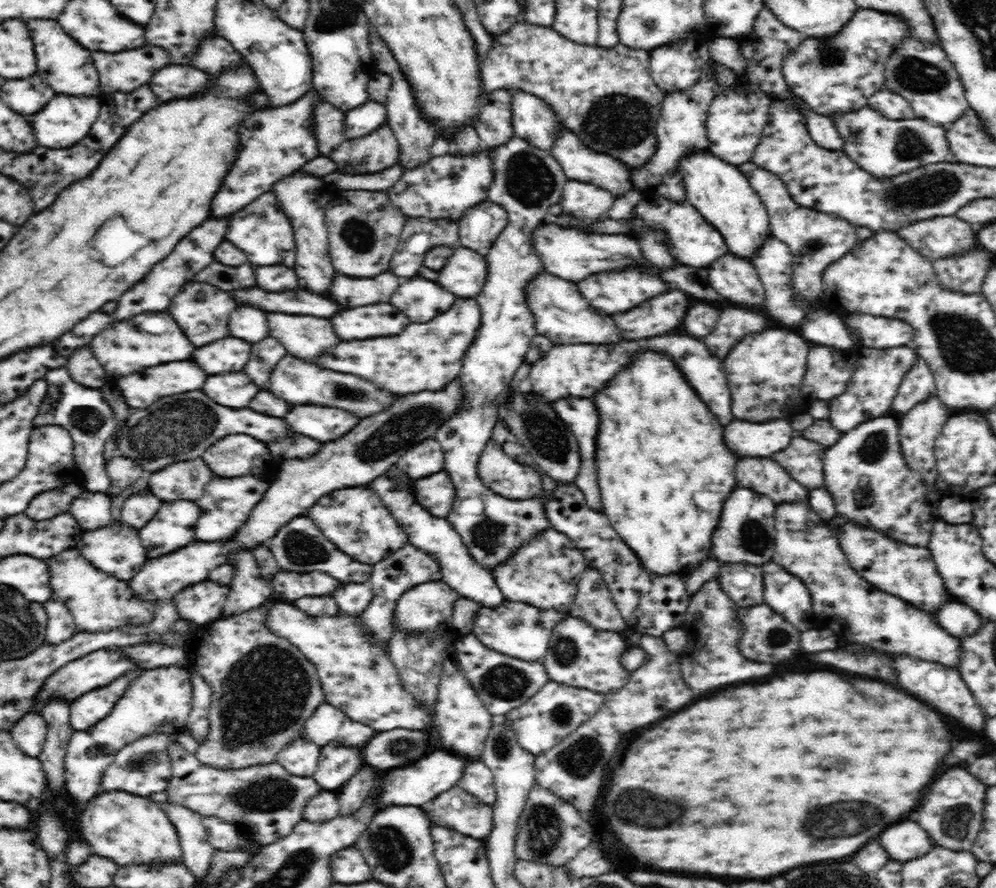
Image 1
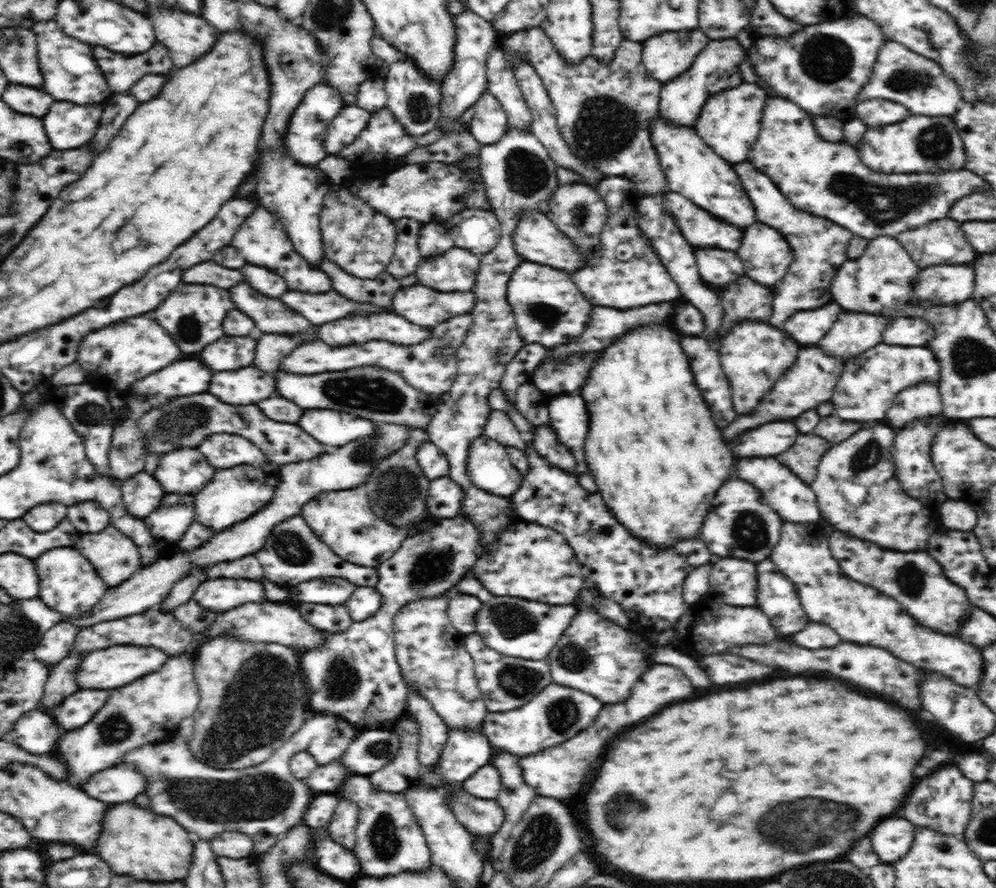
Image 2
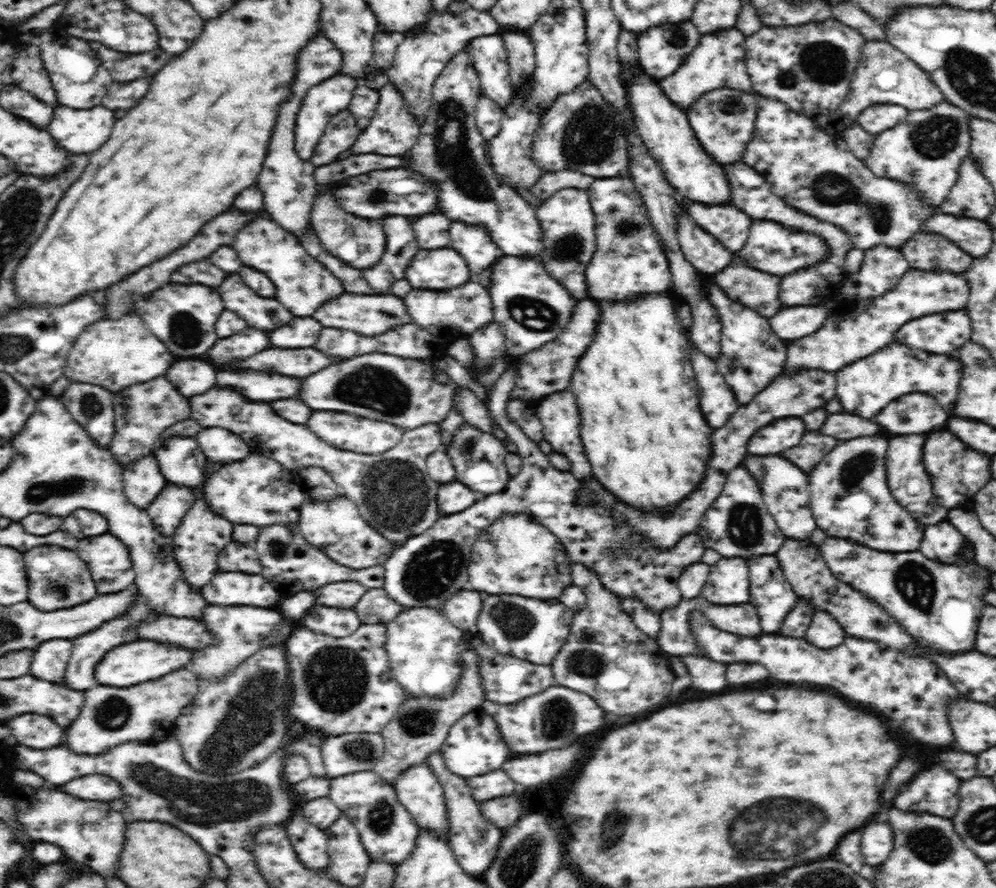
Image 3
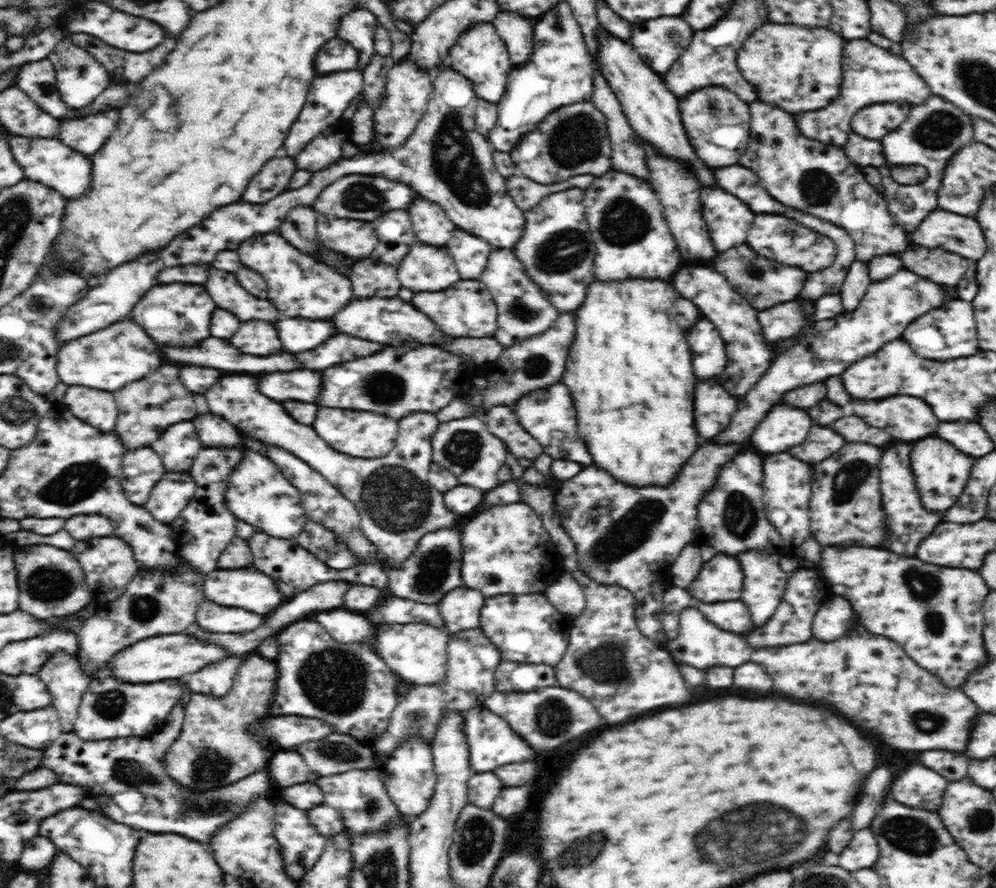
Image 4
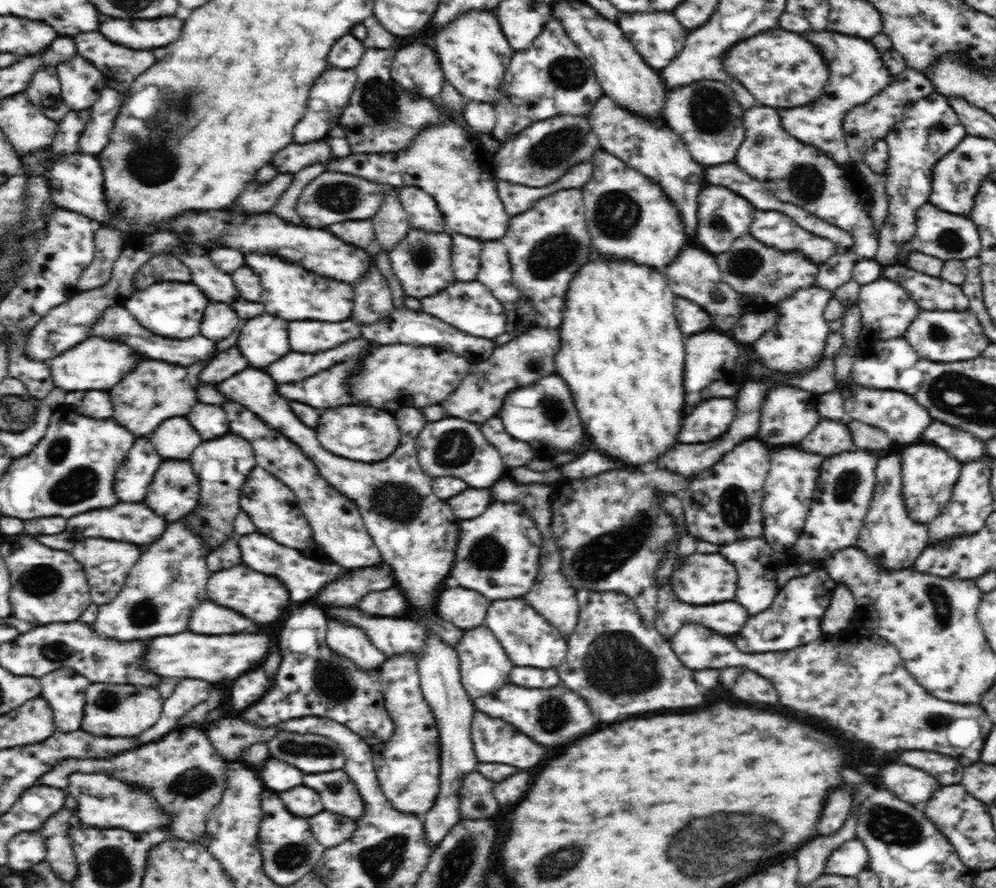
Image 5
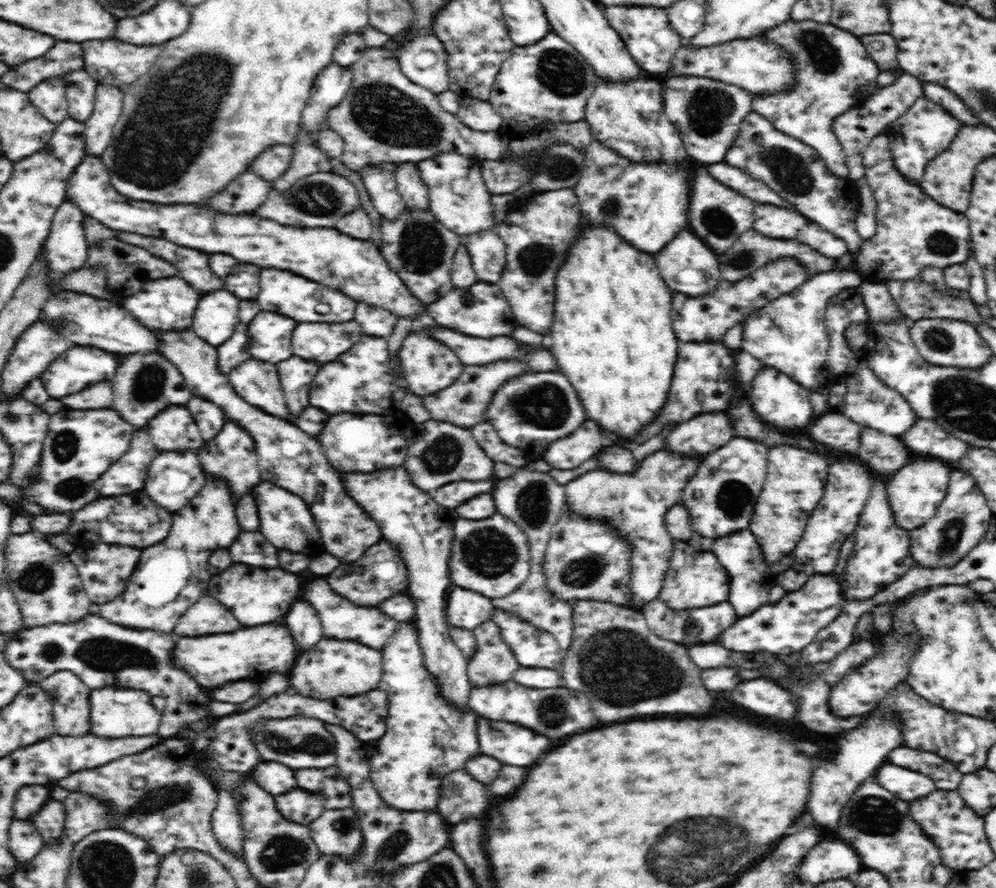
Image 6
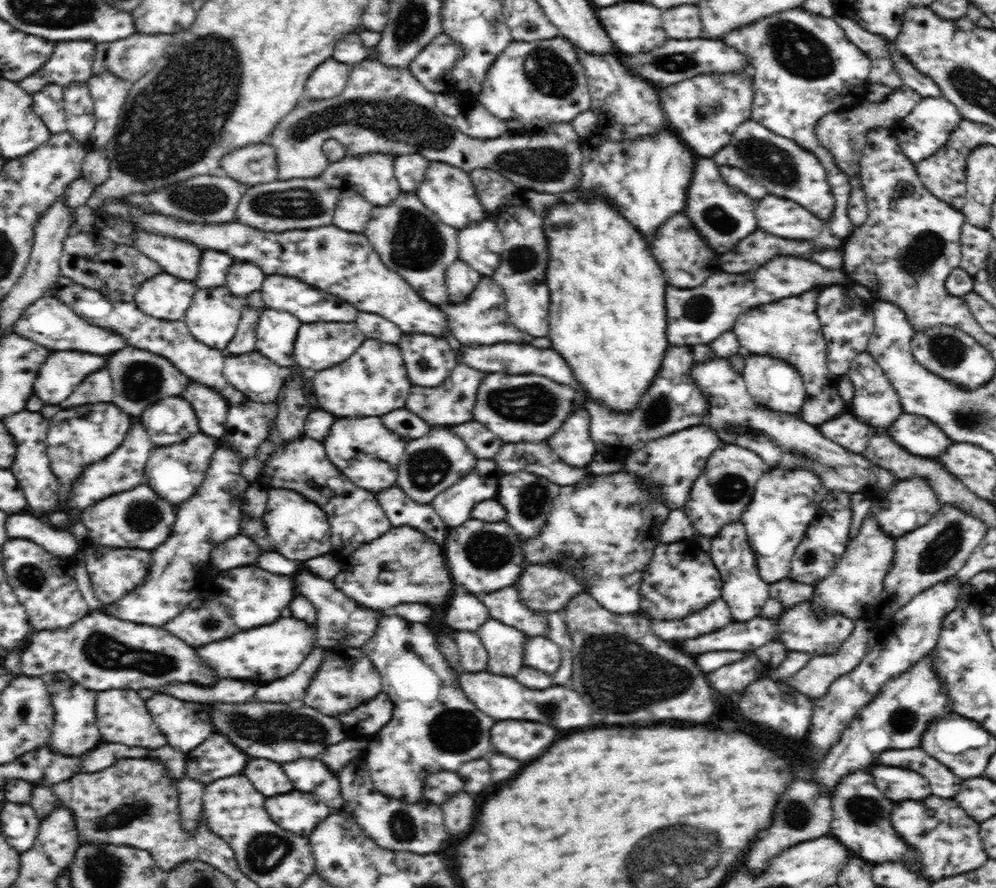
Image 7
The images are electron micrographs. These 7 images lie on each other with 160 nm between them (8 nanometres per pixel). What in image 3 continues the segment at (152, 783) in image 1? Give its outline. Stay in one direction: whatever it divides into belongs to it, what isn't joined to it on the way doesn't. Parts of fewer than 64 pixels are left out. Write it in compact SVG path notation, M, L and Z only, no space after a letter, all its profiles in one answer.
M88 774L67 783L57 785L59 790L82 800L96 800L107 803L121 798L121 786L111 776Z

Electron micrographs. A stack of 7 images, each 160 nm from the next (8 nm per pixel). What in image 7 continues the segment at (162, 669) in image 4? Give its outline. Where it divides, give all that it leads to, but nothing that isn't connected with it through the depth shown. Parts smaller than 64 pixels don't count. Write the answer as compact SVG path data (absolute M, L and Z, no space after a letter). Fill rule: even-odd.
M280 618L268 626L252 628L232 638L206 644L198 650L198 654L208 666L216 670L220 678L240 678L240 680L254 678L258 682L255 685L259 686L262 685L260 680L262 682L278 680L292 674L306 660L314 648L315 629L316 626L310 626L296 618ZM256 674L260 674L262 678L256 678Z

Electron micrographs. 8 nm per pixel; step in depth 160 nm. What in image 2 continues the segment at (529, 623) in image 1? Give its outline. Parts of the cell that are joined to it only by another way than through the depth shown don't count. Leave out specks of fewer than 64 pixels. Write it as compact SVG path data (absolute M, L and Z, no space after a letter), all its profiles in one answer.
M492 596L484 602L475 619L475 633L501 655L526 660L546 660L564 630L576 617L578 608L572 605L551 605L516 597Z

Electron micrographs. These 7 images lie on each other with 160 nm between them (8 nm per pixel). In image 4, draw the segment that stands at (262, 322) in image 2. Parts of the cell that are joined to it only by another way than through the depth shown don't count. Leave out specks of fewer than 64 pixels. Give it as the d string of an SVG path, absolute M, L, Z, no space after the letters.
M212 266L208 268L208 274L210 274L208 282L204 284L208 294L214 298L214 302L220 308L230 310L242 322L246 322L246 320L268 320L268 322L274 322L274 320L280 318L280 312L276 312L268 300L258 300L252 294L248 294L236 282L234 274L220 272L220 270L212 268Z

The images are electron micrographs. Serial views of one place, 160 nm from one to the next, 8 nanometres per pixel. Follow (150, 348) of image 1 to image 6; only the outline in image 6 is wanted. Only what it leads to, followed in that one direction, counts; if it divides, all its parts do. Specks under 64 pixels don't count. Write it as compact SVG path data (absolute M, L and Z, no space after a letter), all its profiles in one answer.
M70 348L63 352L60 358L57 358L50 364L48 370L42 374L42 382L46 386L46 392L50 398L61 400L62 396L72 394L72 392L80 392L84 386L102 382L102 380L112 380L114 372L118 368L118 358L112 352L100 350L100 348Z

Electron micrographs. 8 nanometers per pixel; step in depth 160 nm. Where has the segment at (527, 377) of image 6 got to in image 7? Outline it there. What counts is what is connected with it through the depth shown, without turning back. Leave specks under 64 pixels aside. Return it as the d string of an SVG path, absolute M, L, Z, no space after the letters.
M487 373L484 380L478 385L474 408L473 420L483 424L489 431L494 432L504 442L547 442L567 419L566 416L578 407L584 407L584 394L576 392L575 388L568 388L546 376L536 374L526 376L508 373Z

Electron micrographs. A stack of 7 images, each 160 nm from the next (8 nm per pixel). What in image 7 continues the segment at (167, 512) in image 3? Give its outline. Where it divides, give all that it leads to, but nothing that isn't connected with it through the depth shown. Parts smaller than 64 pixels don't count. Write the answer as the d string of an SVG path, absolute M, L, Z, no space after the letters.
M200 432L194 433L180 444L172 444L168 448L156 448L145 466L146 484L150 485L160 498L172 504L182 504L193 497L204 482L213 452L217 449L216 442L217 439L213 436Z

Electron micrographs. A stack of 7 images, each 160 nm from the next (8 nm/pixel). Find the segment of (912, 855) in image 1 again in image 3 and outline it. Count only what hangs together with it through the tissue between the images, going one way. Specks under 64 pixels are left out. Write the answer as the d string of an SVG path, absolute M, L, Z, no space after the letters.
M874 822L862 828L860 850L866 865L878 867L892 852L892 830L886 822Z

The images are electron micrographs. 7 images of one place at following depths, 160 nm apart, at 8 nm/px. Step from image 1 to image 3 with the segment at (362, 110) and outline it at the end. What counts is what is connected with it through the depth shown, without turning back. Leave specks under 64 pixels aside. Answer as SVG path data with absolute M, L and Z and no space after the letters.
M344 114L344 120L339 126L330 126L324 132L324 136L320 138L320 144L316 146L309 158L310 164L319 167L334 162L342 150L348 150L356 142L359 134L360 130L354 123L353 115Z

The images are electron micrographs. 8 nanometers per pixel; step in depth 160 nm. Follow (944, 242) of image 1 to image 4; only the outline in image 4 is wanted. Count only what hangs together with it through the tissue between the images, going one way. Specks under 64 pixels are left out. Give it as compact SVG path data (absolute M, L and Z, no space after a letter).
M915 245L914 250L902 252L903 268L932 282L956 287L970 266L970 259L942 250Z

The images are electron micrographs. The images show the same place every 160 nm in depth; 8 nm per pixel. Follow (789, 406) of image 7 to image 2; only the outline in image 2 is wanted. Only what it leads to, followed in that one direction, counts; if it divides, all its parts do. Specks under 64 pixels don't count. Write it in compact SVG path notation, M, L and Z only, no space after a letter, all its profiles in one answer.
M770 422L742 434L734 442L736 456L776 456L786 452L798 436L792 422Z

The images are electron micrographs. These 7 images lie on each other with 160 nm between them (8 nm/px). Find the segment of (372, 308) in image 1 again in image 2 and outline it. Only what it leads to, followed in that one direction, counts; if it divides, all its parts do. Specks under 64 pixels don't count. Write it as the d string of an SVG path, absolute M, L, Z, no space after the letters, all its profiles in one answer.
M374 314L336 320L320 326L320 340L340 347L344 344L364 344L368 340L388 340L392 344L413 346L428 340L428 330L404 320L396 314Z

